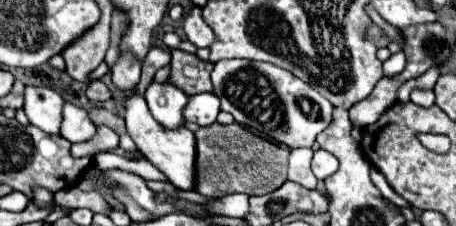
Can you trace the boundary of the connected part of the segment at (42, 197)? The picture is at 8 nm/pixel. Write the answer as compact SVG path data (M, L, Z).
M35 186L35 194L33 194L33 202L37 208L45 208L47 204L53 202L53 194L47 194L47 190L43 190L43 186Z

